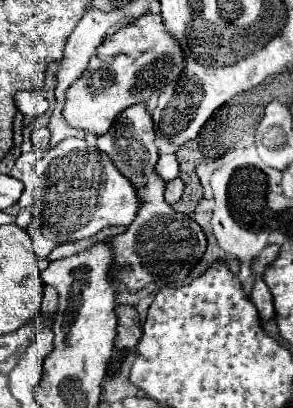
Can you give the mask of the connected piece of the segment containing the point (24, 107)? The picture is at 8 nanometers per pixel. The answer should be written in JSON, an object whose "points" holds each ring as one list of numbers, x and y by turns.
{"points":[[18,92,16,106,22,114,32,116,32,118,40,118,48,110,48,100,40,92]]}

